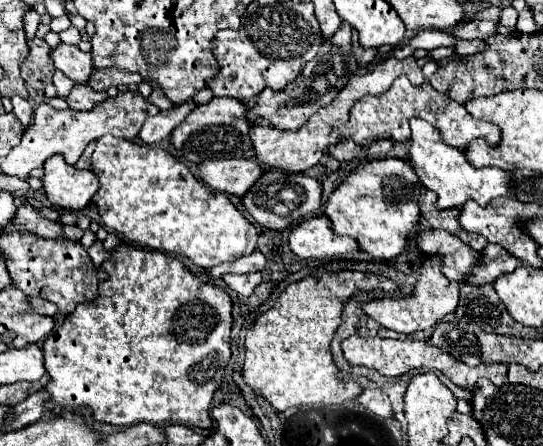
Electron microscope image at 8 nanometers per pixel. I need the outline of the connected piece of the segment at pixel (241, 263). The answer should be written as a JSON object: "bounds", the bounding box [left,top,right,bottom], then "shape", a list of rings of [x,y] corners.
{"bounds":[208,250,266,278],"shape":[[[254,250],[250,256],[244,256],[244,258],[238,258],[234,262],[224,262],[220,266],[214,266],[208,270],[210,278],[222,278],[224,274],[228,272],[234,272],[234,274],[246,274],[246,272],[258,272],[266,266],[266,256],[260,252],[260,250]]]}

